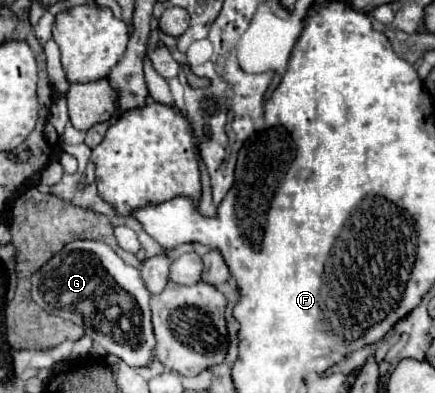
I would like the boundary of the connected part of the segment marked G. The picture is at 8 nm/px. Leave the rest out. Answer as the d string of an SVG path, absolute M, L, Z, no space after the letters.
M75 239L55 255L55 261L43 265L31 281L31 295L39 307L83 327L85 335L125 365L137 369L149 367L155 361L155 335L149 311L151 293L139 269L127 265L107 243Z

